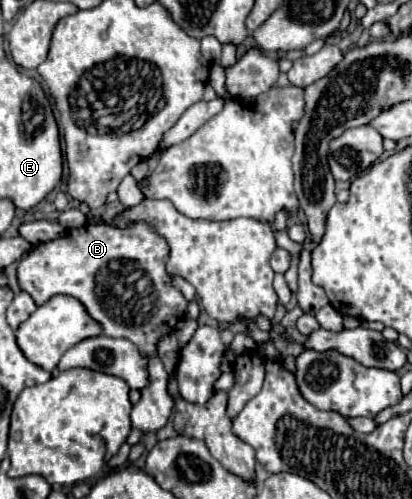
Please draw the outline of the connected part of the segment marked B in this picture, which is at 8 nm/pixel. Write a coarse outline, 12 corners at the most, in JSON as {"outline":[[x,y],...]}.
{"outline":[[150,223],[84,225],[34,245],[18,285],[76,297],[150,359],[132,427],[174,407],[156,351],[188,301]]}

